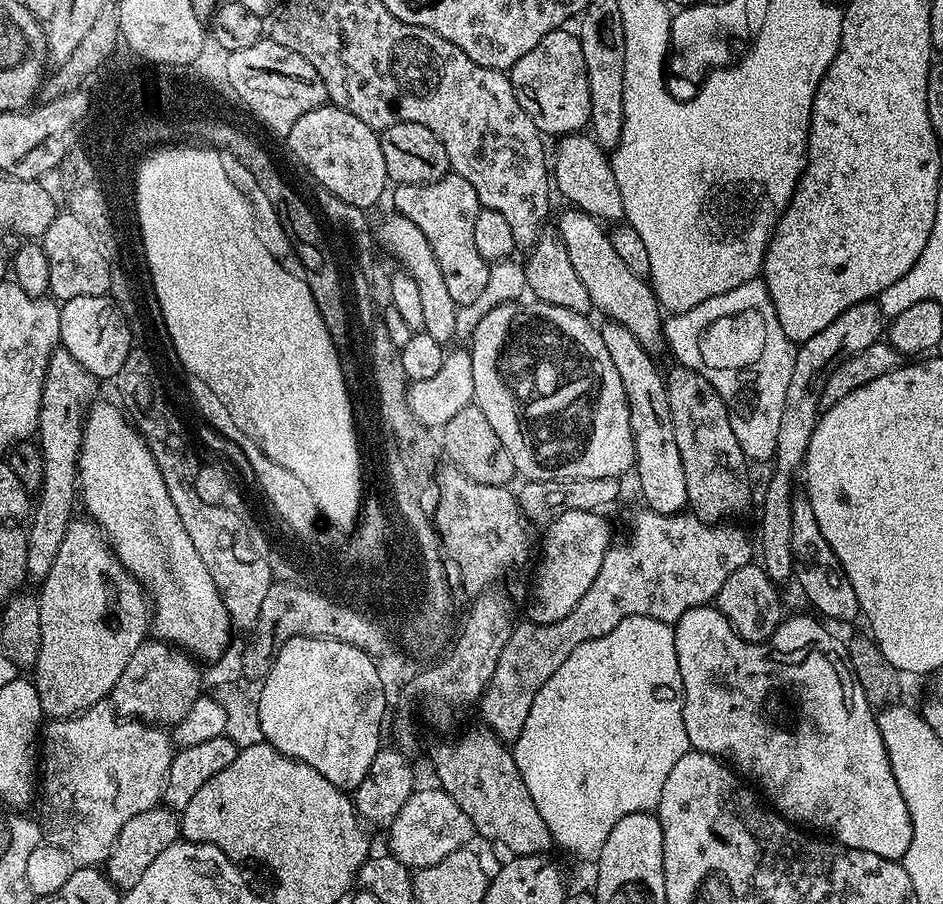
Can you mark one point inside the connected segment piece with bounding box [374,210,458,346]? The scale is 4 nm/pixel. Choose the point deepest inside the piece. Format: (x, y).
(408, 245)

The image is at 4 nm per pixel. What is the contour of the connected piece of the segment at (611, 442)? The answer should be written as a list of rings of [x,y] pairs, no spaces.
[[[513,302],[494,306],[478,322],[470,337],[470,355],[472,357],[472,378],[474,381],[474,396],[478,401],[482,414],[486,414],[494,434],[502,441],[502,446],[514,458],[514,466],[517,473],[525,481],[529,480],[577,480],[578,478],[617,478],[623,477],[623,472],[631,473],[636,462],[634,450],[634,438],[630,430],[630,406],[626,402],[626,390],[622,386],[622,378],[618,378],[618,370],[614,366],[614,358],[606,351],[606,345],[602,342],[602,334],[599,327],[588,321],[587,315],[579,312],[571,312],[562,306],[550,306],[539,302],[524,304],[525,302]]]

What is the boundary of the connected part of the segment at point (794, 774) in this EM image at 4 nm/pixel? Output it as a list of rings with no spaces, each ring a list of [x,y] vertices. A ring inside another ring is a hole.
[[[715,606],[691,608],[686,610],[686,614],[682,614],[682,618],[676,620],[674,650],[678,654],[678,670],[682,674],[682,686],[684,687],[682,718],[686,722],[688,743],[697,752],[705,752],[730,762],[731,767],[741,777],[751,781],[763,793],[766,800],[766,795],[768,795],[769,801],[767,800],[767,803],[793,825],[803,826],[805,829],[815,830],[820,834],[827,834],[835,843],[846,844],[850,848],[870,850],[870,854],[878,854],[887,860],[903,861],[906,850],[910,850],[912,823],[910,822],[910,814],[906,810],[906,802],[902,802],[902,790],[898,790],[898,782],[894,782],[894,770],[890,766],[890,758],[886,754],[882,734],[876,725],[874,709],[868,703],[866,694],[856,677],[856,671],[852,669],[852,664],[848,660],[846,644],[834,638],[833,635],[829,635],[824,629],[823,623],[815,615],[812,615],[813,617],[798,615],[802,614],[792,614],[789,620],[788,617],[781,619],[774,634],[761,644],[744,640],[732,629],[730,622]]]

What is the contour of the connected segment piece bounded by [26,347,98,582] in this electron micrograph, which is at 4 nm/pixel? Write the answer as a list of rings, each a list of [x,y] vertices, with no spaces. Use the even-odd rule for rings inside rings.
[[[57,347],[56,351],[50,354],[50,362],[46,366],[44,375],[44,389],[42,390],[42,402],[40,403],[40,423],[38,425],[38,447],[40,456],[44,460],[44,481],[38,490],[37,498],[34,500],[34,507],[30,512],[32,525],[27,525],[28,549],[26,550],[26,570],[28,580],[43,582],[46,574],[50,574],[50,566],[54,566],[58,546],[66,538],[68,521],[73,519],[72,507],[78,504],[78,455],[80,452],[80,438],[84,430],[84,418],[86,409],[93,403],[92,395],[96,392],[98,381],[90,375],[78,362],[74,362],[74,354],[70,354],[65,348]]]

